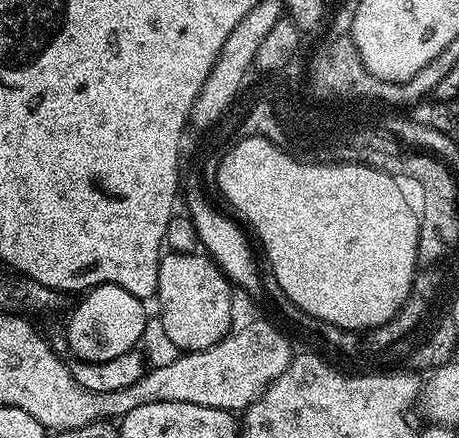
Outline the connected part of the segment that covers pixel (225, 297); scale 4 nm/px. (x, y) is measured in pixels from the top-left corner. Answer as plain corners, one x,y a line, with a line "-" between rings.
176,251
164,254
159,260
159,272
157,273
157,310
158,319
164,323
165,332
169,338
179,347
180,352
204,351
213,345
217,345
232,330
231,324
231,290
229,282
223,270
215,264
206,254
182,255

